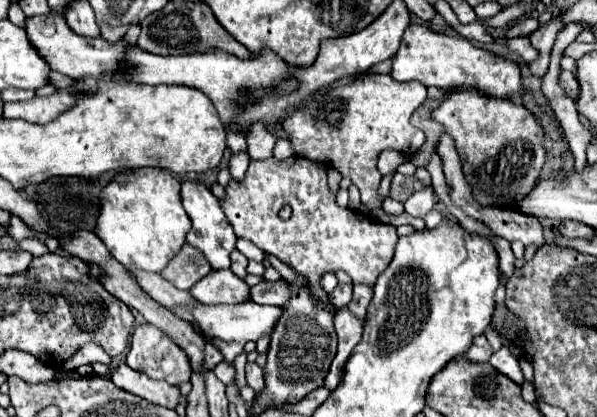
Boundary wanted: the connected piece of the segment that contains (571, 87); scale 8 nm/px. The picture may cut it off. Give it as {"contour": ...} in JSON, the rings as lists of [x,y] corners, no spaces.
{"contour":[[[560,72],[560,86],[564,88],[564,92],[568,96],[576,96],[578,94],[578,80],[574,78],[572,72]]]}

